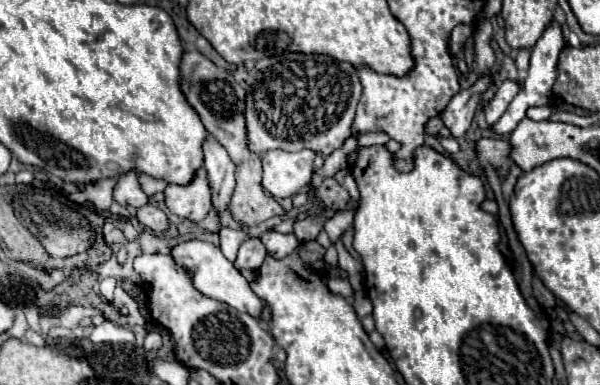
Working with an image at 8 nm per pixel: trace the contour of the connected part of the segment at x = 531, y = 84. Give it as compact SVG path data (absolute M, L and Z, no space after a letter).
M551 22L549 28L543 32L543 36L537 40L533 52L531 52L531 66L529 66L529 76L527 80L523 82L519 94L513 98L513 102L509 104L507 112L503 114L503 118L493 124L493 130L497 134L509 134L517 128L517 124L525 118L525 112L527 108L531 106L547 106L551 102L551 94L553 94L553 84L557 80L557 62L559 62L559 52L563 50L565 42L563 42L563 34L561 34L561 28L557 22Z

